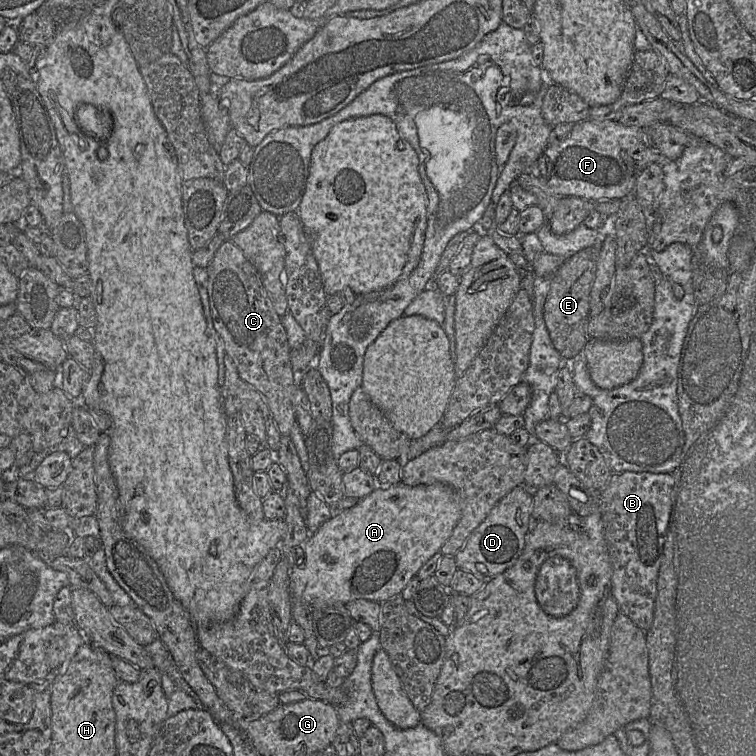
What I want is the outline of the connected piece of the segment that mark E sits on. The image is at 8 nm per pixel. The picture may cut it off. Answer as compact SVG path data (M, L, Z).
M600 245L585 248L566 259L551 276L543 316L553 346L565 360L573 360L582 354L588 341L590 291L595 279L599 255Z

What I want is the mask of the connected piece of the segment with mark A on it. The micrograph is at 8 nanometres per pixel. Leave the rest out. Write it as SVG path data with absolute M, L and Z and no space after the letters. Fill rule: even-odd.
M401 482L391 485L390 487L381 487L373 490L370 494L365 496L362 499L359 499L358 503L350 508L346 508L343 511L341 511L339 514L332 516L329 520L325 521L319 529L312 533L310 537L305 541L304 544L304 553L305 553L305 560L301 565L294 566L290 568L290 574L289 574L289 580L290 580L290 593L291 593L291 606L292 606L292 597L299 599L301 601L306 602L307 604L311 604L313 602L341 602L341 603L347 603L352 600L356 599L367 599L375 602L382 602L385 601L397 594L400 594L401 591L405 588L407 583L411 580L411 578L417 574L418 570L422 567L422 565L428 561L433 555L435 555L437 552L440 551L441 547L444 545L444 543L448 540L448 538L451 536L452 531L454 527L456 526L457 522L459 521L461 517L461 500L458 496L458 494L448 485L436 482L429 485L417 485L417 486L408 486Z

